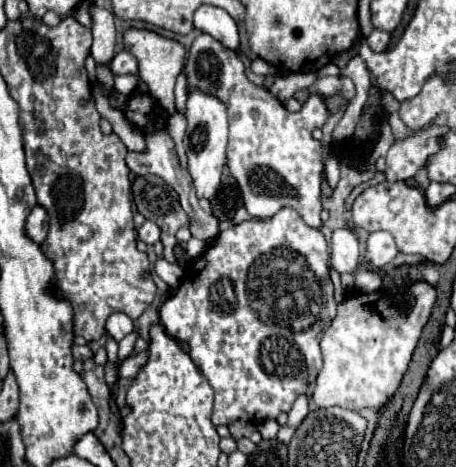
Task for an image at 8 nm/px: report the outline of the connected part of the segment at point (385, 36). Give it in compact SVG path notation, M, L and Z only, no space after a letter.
M371 31L367 37L365 37L365 43L371 47L371 51L375 51L375 53L381 53L381 51L385 51L387 49L387 45L389 45L389 33L385 33L385 31Z

